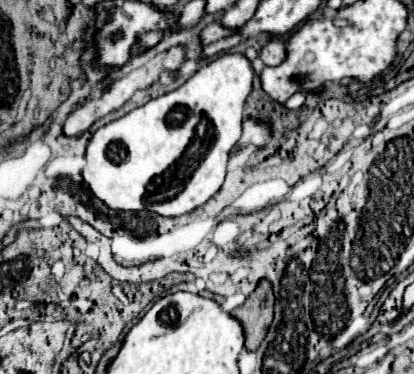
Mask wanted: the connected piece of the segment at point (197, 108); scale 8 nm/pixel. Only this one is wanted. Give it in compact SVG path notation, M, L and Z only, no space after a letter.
M222 53L206 63L182 87L148 101L124 117L100 127L86 151L84 181L110 209L150 209L162 217L178 217L204 205L224 183L230 149L242 135L242 109L252 91L252 63L244 53Z

